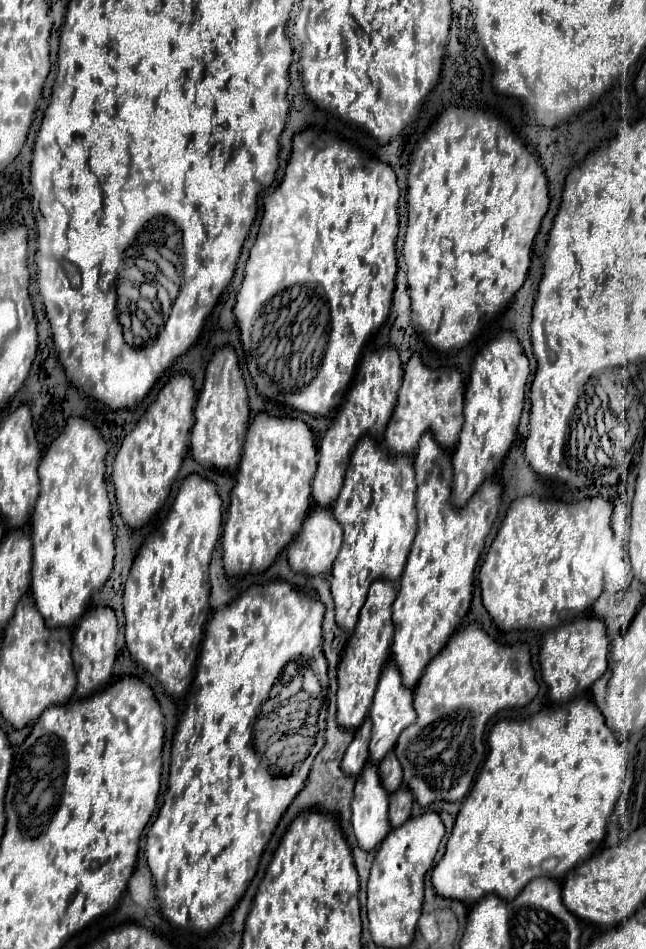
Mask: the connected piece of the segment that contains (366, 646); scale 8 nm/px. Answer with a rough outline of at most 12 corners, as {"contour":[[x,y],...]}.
{"contour":[[371,584],[337,666],[337,722],[359,728],[393,640],[397,586]]}

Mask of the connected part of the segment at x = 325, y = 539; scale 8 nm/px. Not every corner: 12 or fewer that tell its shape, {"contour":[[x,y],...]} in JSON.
{"contour":[[313,506],[289,544],[295,572],[331,570],[343,530]]}

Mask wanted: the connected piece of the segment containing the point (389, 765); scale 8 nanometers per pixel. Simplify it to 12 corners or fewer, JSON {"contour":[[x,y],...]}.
{"contour":[[395,752],[377,764],[387,792],[401,786],[401,764]]}

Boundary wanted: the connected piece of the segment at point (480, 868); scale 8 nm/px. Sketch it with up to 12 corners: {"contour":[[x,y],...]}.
{"contour":[[589,698],[491,728],[431,876],[467,906],[587,860],[627,770]]}

